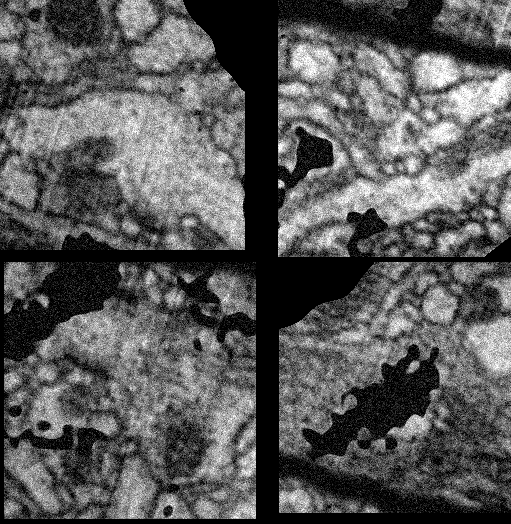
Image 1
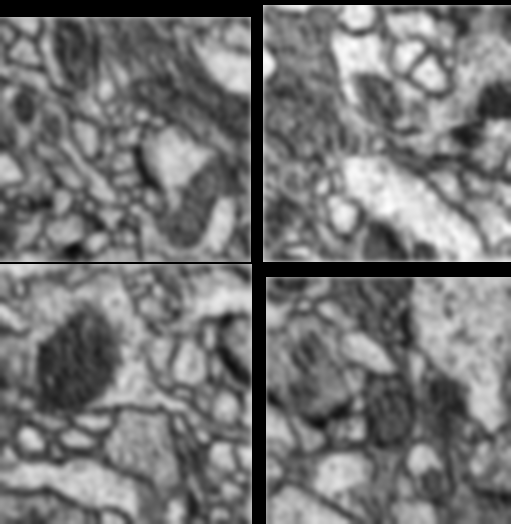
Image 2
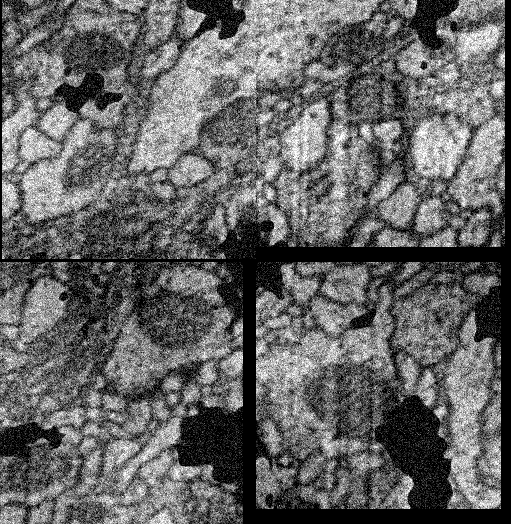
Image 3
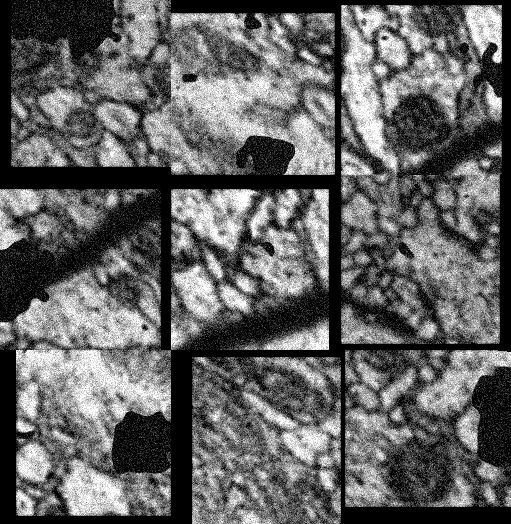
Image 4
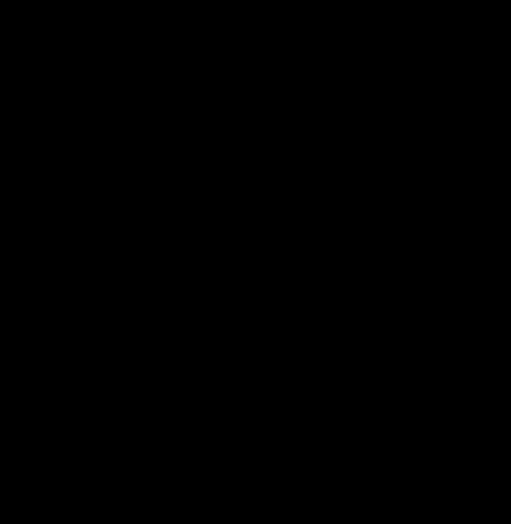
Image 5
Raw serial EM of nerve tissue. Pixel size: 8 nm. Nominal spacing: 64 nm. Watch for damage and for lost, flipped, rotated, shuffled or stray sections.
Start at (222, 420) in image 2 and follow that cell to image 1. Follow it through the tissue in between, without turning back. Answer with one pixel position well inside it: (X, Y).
(381, 108)

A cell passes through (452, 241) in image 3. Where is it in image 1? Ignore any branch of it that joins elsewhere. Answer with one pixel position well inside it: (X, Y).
(399, 137)

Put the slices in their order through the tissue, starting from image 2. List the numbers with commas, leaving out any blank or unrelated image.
2, 3, 4, 1

